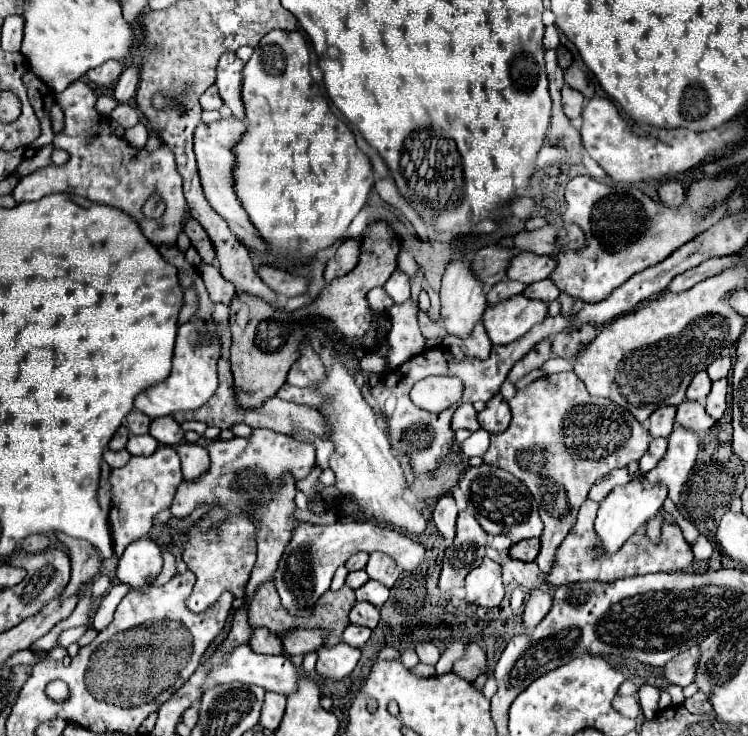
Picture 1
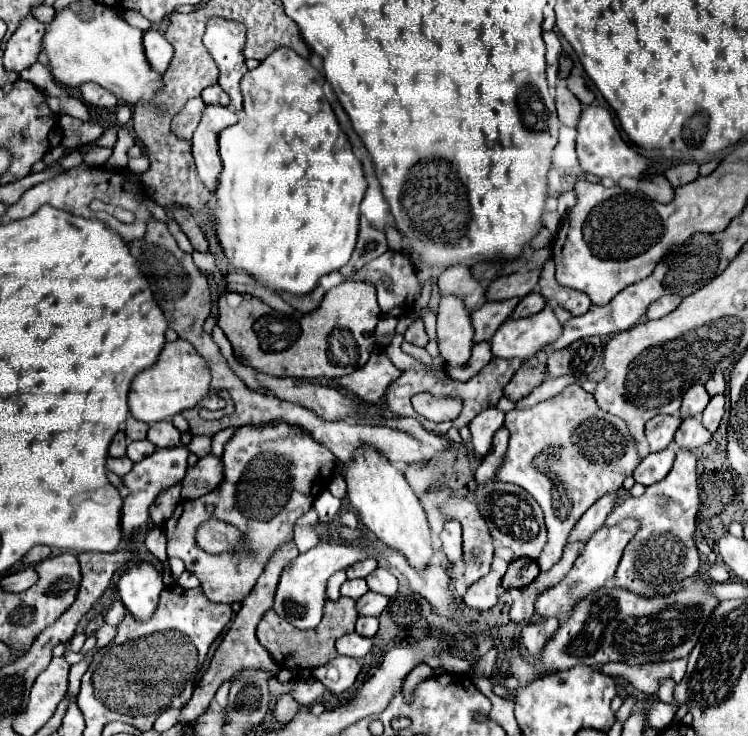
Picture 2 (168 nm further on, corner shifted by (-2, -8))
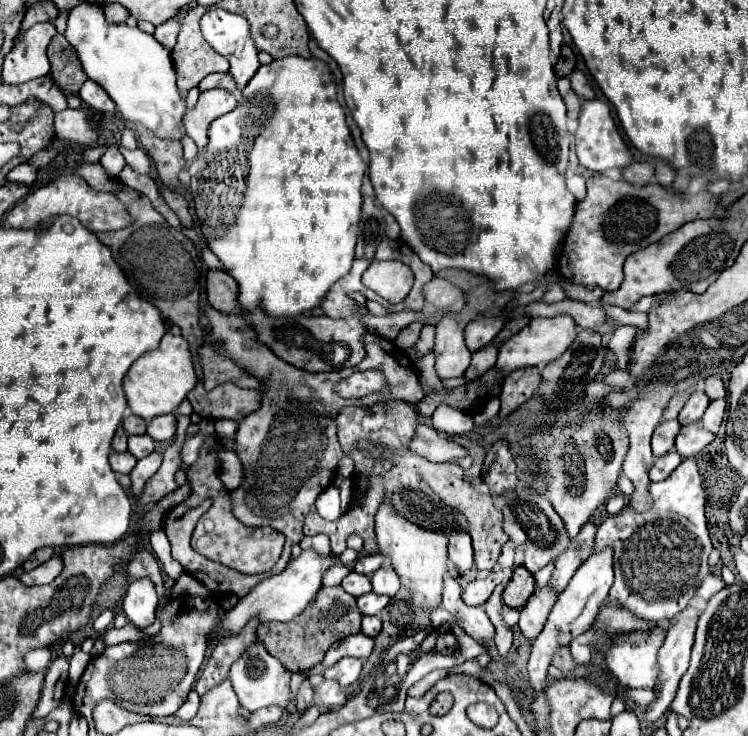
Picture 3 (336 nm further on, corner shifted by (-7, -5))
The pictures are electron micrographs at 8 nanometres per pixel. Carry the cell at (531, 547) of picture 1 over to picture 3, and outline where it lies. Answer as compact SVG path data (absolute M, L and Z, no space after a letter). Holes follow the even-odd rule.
M517 566L513 570L513 578L507 582L505 586L505 604L509 608L521 608L525 606L527 598L533 594L535 590L535 578L531 572L525 570L525 566Z

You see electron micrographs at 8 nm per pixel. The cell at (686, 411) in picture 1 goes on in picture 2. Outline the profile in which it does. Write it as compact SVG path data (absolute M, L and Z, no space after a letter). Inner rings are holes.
M684 419L682 421L682 425L678 427L678 431L676 431L676 437L674 437L674 443L680 447L680 449L688 449L688 451L692 451L692 449L698 449L700 445L704 445L704 443L708 443L710 441L710 433L708 433L708 429L704 429L704 425L700 423L700 419Z

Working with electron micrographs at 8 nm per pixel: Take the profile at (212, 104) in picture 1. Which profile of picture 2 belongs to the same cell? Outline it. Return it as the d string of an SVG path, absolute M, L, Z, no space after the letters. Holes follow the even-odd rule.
M210 85L202 91L202 101L204 103L220 103L220 105L230 105L228 93L220 85Z

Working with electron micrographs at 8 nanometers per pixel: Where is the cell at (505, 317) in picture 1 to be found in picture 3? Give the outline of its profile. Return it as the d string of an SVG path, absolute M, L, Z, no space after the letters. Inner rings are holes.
M557 316L557 318L533 318L521 332L513 334L513 338L505 340L499 346L499 358L497 368L503 370L503 374L509 374L517 368L537 366L543 368L545 364L559 358L575 340L577 336L577 324L569 316Z

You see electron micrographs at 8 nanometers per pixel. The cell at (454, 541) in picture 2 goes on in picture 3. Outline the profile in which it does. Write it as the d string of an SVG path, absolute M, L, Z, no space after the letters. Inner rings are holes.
M453 530L449 534L447 542L447 552L453 564L459 570L469 570L473 566L473 548L471 548L471 538L465 534L465 530Z

